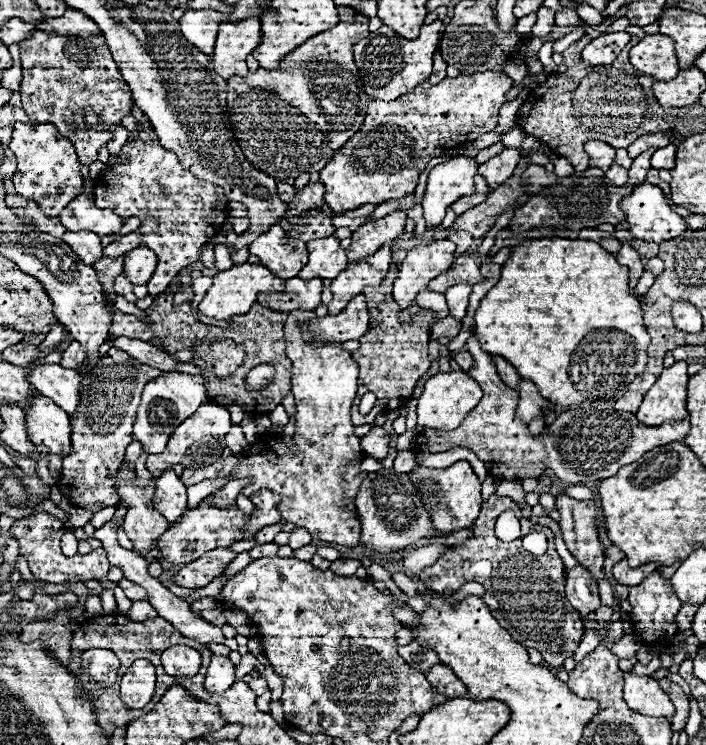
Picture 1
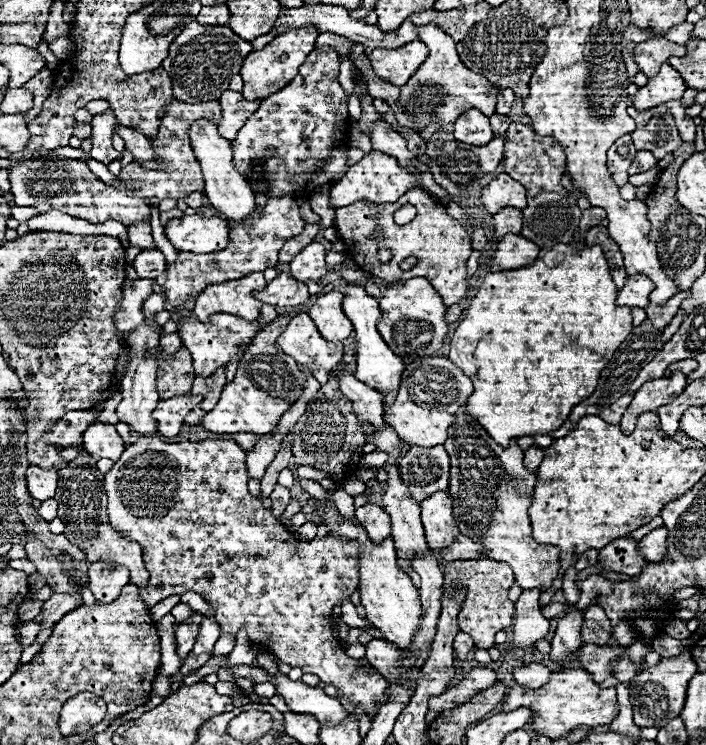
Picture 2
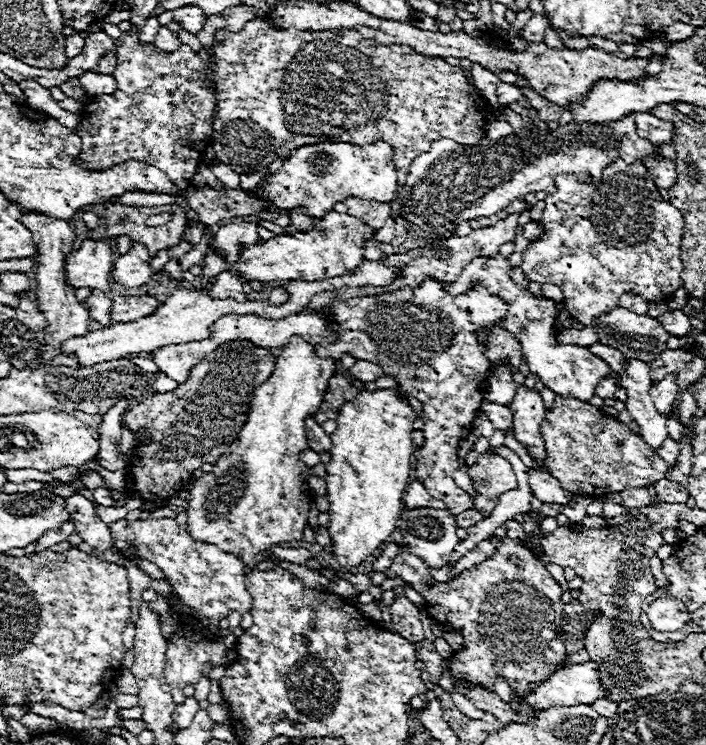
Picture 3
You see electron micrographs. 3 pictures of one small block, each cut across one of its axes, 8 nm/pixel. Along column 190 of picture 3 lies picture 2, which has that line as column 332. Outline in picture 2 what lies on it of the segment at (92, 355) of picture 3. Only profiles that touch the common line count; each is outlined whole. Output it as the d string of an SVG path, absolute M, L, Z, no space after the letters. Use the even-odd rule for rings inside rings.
M338 290L320 296L308 310L308 314L316 322L316 328L324 340L342 342L354 332L352 322L346 318L342 310L342 292Z

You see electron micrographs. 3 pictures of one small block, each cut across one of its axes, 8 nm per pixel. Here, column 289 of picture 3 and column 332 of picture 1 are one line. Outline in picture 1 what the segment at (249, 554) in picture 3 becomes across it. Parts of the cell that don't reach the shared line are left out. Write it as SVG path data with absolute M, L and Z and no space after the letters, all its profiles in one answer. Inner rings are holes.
M292 310L284 326L286 354L292 360L292 394L296 398L298 424L292 434L296 450L288 448L282 440L272 438L271 442L271 434L266 434L266 438L260 436L260 440L250 442L248 448L238 454L228 458L220 456L218 462L204 468L186 468L182 480L186 486L194 486L202 480L250 478L250 484L242 488L240 494L252 496L260 490L270 490L280 496L278 512L282 520L306 528L316 540L356 548L360 542L360 522L356 518L354 498L360 482L368 476L368 472L360 472L360 456L364 456L364 452L350 422L350 406L358 388L358 368L350 352L342 350L340 344L334 342L316 348L302 340L300 324L310 318L316 318L312 310Z

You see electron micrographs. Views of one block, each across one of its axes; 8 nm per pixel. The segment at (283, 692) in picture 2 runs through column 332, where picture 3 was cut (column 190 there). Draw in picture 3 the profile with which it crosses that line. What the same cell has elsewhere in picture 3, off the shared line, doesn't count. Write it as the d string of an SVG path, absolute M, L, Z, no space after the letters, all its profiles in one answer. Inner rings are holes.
M186 698L182 706L176 706L174 714L172 714L172 728L188 728L192 724L192 718L198 712L198 702L194 698Z

